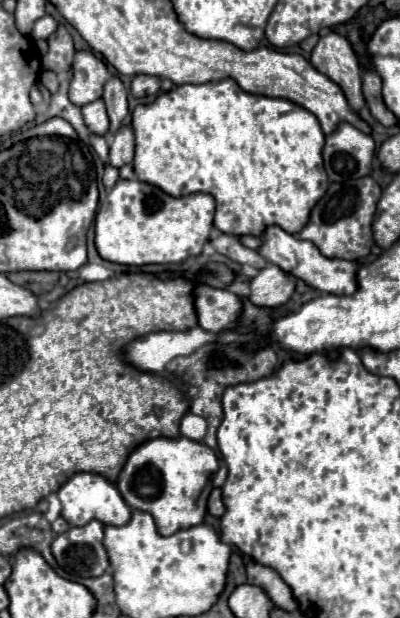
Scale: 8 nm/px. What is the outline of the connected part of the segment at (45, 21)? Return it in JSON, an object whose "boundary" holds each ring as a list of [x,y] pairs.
{"boundary":[[[44,16],[40,18],[34,28],[32,28],[32,38],[34,40],[44,40],[44,34],[52,34],[56,30],[56,20],[50,18],[50,16]]]}

